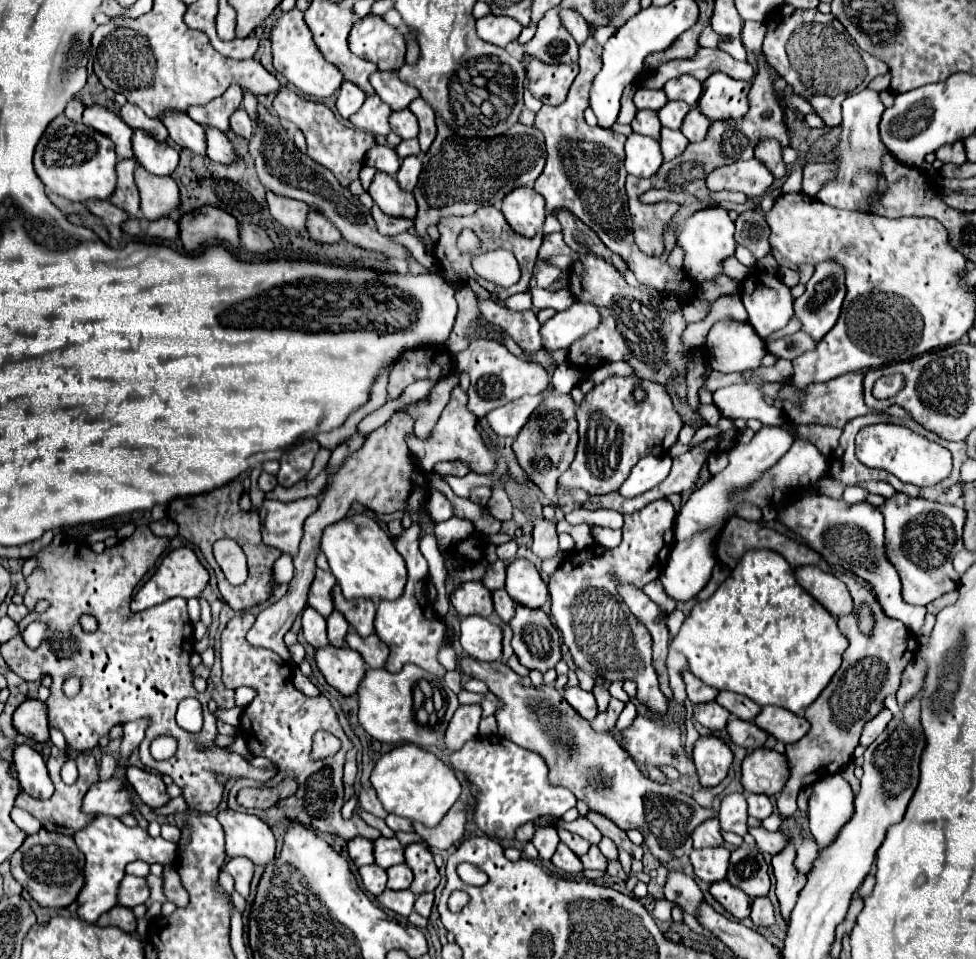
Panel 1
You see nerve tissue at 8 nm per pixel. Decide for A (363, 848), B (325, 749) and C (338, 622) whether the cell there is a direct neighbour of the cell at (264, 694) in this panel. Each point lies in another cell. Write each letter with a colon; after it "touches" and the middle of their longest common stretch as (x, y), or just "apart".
A: touches (363, 836)
B: touches (325, 757)
C: apart

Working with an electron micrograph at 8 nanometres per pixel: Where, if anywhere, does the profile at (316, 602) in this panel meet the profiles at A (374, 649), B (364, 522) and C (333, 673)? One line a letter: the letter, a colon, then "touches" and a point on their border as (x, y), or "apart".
A: apart
B: touches (333, 576)
C: apart

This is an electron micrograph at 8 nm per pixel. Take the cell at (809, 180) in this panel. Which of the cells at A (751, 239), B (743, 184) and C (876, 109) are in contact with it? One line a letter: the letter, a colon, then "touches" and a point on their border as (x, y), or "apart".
A: apart
B: apart
C: touches (831, 179)

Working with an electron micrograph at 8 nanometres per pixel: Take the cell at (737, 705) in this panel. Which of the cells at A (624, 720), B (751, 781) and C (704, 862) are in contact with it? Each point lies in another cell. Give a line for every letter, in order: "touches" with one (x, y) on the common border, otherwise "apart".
A: apart
B: apart
C: apart

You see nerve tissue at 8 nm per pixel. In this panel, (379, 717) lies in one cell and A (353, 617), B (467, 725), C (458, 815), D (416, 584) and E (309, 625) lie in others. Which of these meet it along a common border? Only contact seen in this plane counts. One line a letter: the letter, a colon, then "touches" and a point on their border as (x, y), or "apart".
A: apart
B: touches (448, 724)
C: apart
D: touches (416, 665)
E: apart

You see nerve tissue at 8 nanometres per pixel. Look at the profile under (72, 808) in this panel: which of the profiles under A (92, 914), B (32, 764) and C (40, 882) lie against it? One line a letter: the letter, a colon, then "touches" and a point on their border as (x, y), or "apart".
A: touches (84, 826)
B: touches (35, 797)
C: touches (56, 831)

